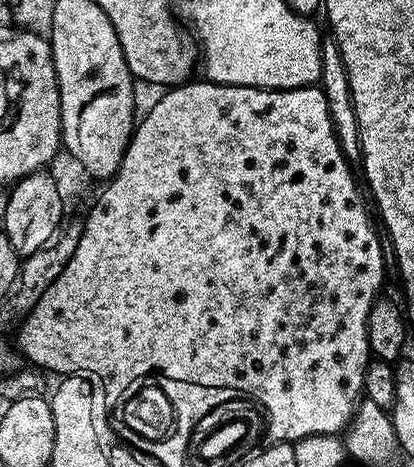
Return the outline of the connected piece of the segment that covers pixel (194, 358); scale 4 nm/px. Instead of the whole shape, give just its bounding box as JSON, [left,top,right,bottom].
[16,78,385,442]

